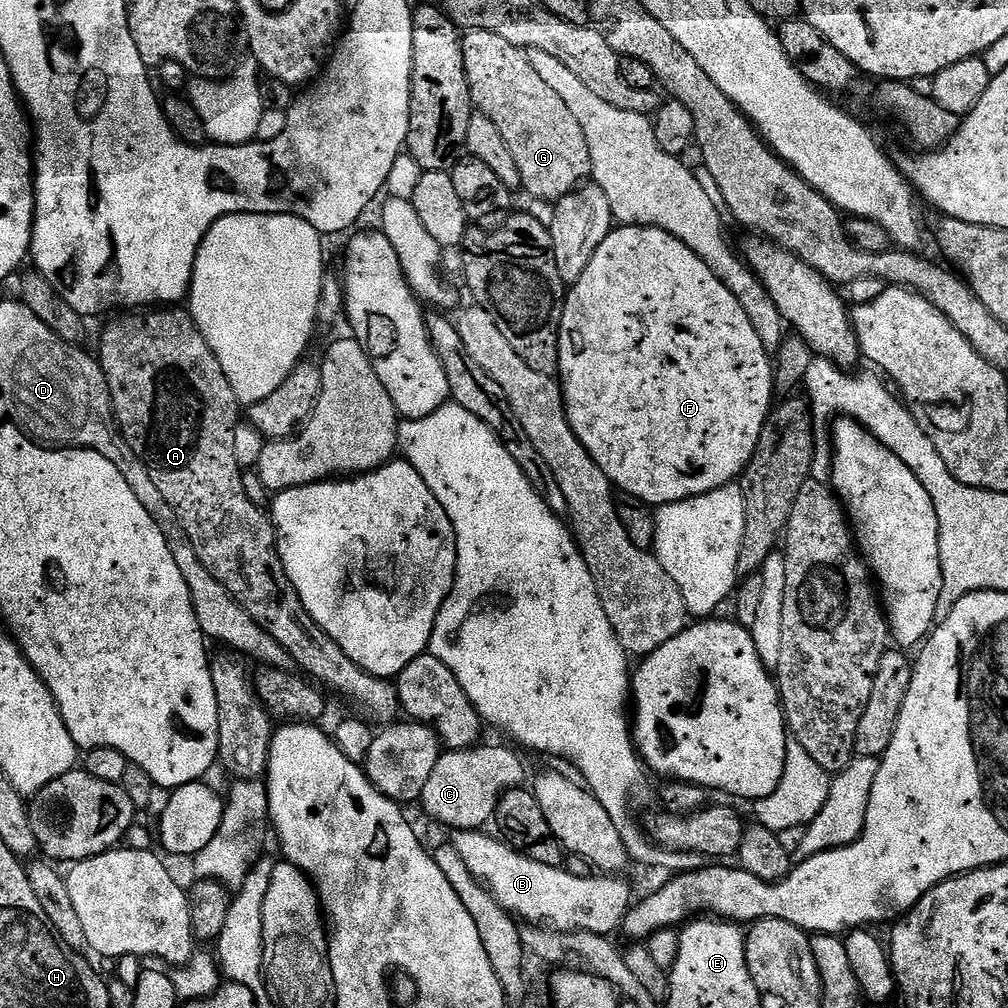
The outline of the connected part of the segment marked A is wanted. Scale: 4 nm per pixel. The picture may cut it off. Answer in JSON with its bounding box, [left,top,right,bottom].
[98,306,402,726]

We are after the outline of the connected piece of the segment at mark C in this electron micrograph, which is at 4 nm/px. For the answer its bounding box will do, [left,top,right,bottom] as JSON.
[419,747,524,832]

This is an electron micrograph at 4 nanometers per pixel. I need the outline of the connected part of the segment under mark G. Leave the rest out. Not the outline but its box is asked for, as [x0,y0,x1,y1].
[460,30,592,202]

